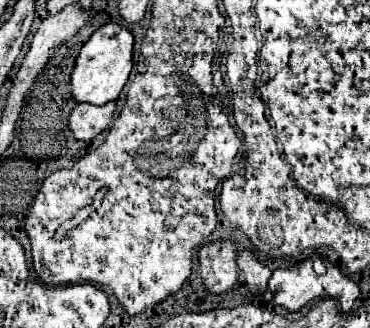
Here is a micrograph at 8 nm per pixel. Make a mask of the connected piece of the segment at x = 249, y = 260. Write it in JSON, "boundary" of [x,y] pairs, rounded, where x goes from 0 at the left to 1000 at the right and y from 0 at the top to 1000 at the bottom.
{"boundary":[[[654,765],[643,777],[643,814],[654,826],[654,845],[659,845],[659,863],[670,869],[670,881],[686,893],[686,899],[708,899],[719,887],[719,869],[724,869],[724,851],[735,838],[735,826],[708,808],[681,771],[670,765]]]}

